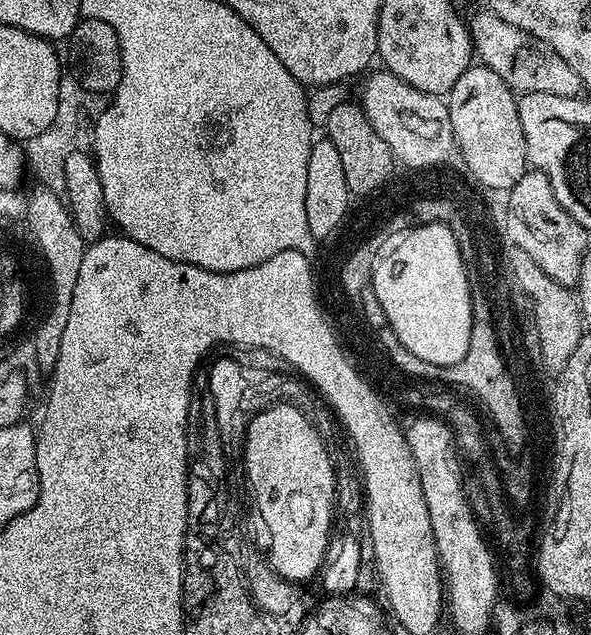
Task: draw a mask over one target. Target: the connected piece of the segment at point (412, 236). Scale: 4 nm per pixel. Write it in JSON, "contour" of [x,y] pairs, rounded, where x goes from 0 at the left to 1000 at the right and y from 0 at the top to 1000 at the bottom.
{"contour":[[[712,353],[697,356],[675,378],[668,391],[662,389],[636,408],[626,449],[635,457],[638,474],[645,474],[655,510],[699,562],[712,562],[712,569],[726,569],[726,575],[773,575],[794,550],[799,468],[792,422],[783,420],[787,408],[777,397],[768,369],[753,353]]]}

